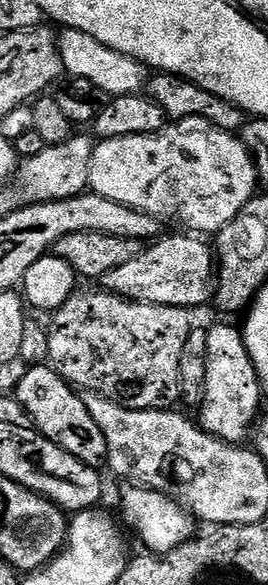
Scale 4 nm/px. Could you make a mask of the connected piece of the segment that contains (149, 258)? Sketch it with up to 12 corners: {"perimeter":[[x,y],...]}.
{"perimeter":[[163,236],[100,278],[107,293],[194,311],[211,304],[216,253]]}

